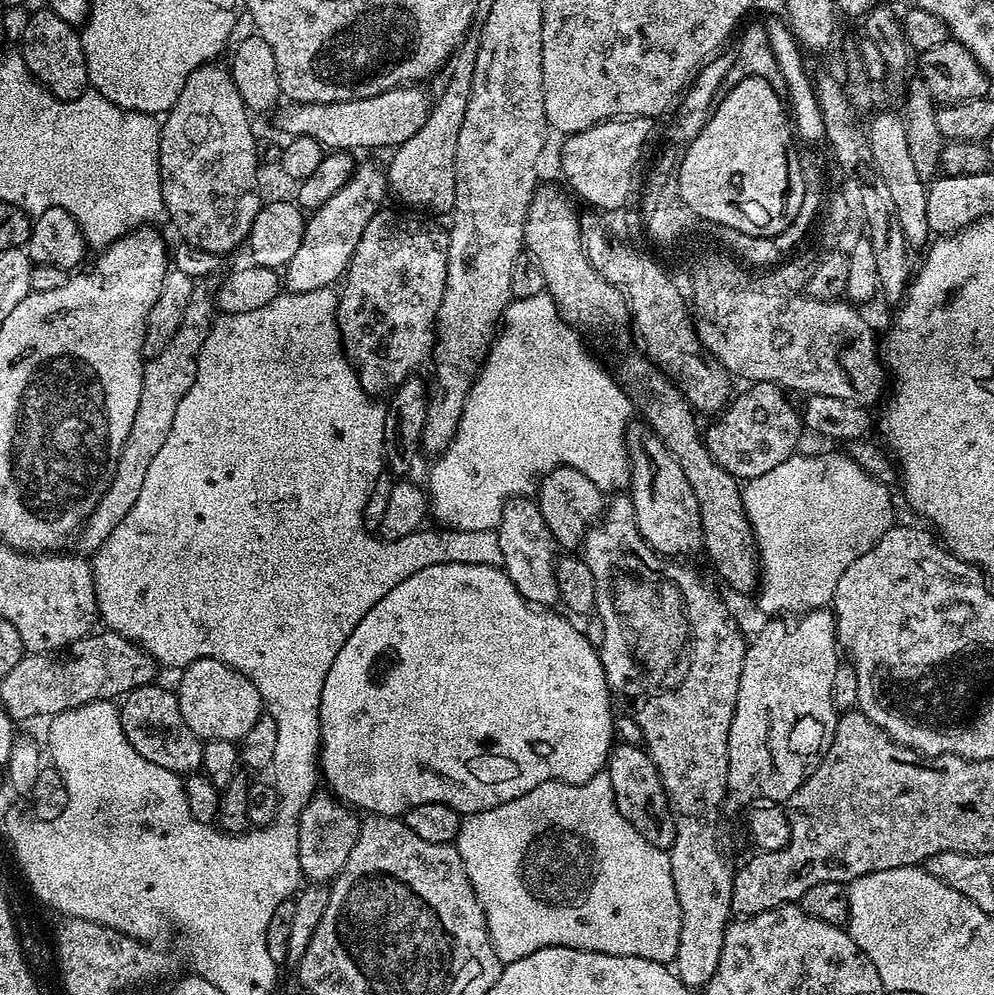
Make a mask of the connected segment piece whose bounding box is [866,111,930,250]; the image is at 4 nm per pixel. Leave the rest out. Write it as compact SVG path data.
M877 111L871 117L872 125L869 123L866 128L866 135L869 148L872 151L872 165L882 182L886 182L895 201L895 212L901 222L902 234L905 235L905 242L909 249L923 249L929 243L930 233L926 222L926 187L925 177L918 174L914 162L910 158L910 146L906 142L906 126L899 115L892 112Z

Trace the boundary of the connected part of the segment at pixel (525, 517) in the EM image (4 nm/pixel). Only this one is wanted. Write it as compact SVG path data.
M514 496L504 503L500 527L495 529L498 543L502 546L502 565L504 572L514 582L514 586L529 604L533 606L552 606L561 599L556 581L556 561L558 545L542 518L542 510L535 499L528 496Z

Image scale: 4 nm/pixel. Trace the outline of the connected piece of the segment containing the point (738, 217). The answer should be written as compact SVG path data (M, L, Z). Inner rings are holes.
M743 78L718 100L701 132L687 143L680 157L680 196L686 207L708 224L742 230L742 234L774 237L786 230L794 222L803 198L803 178L788 173L788 147L792 140L794 132L786 104L774 94L774 86L766 78Z

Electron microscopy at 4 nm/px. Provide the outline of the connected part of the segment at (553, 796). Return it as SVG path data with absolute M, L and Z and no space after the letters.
M607 771L600 772L581 784L564 784L561 780L542 782L534 786L534 790L522 794L522 798L514 798L497 808L465 815L461 819L460 833L454 843L474 886L474 894L484 911L490 942L501 965L518 962L518 958L522 958L524 954L532 954L543 948L573 948L611 956L637 956L667 965L675 961L680 933L680 907L678 894L674 894L674 878L670 878L670 858L665 849L650 846L650 842L646 842L646 838L642 838L642 834L638 834L638 830L634 830L634 826L630 826L626 818L622 818L616 800L612 797Z

